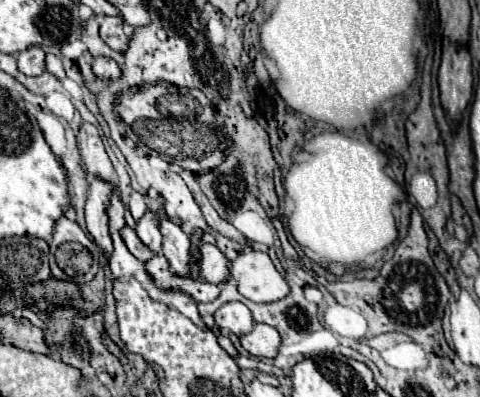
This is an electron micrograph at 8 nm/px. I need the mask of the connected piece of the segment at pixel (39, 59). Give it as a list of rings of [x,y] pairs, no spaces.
[[[31,46],[19,52],[17,66],[25,76],[39,76],[45,70],[45,52],[39,46]]]

